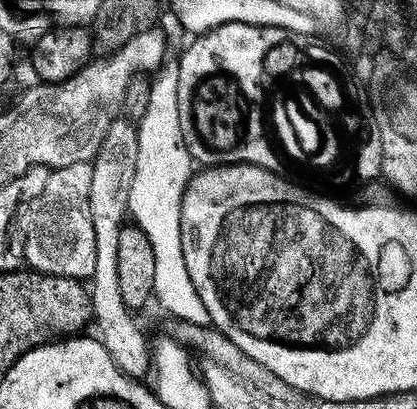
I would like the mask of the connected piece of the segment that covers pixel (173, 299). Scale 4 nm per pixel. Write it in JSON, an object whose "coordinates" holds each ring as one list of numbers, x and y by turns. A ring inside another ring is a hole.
{"coordinates":[[163,66,156,78,158,80,150,87,150,104,146,107,146,116,142,123,137,124,139,155,132,181,129,214,152,245,156,270,153,287,155,302,158,301,171,314,171,318,199,323,205,320,207,314,188,277,182,249,182,209,187,186,192,179,192,160,181,139,175,68]]}

